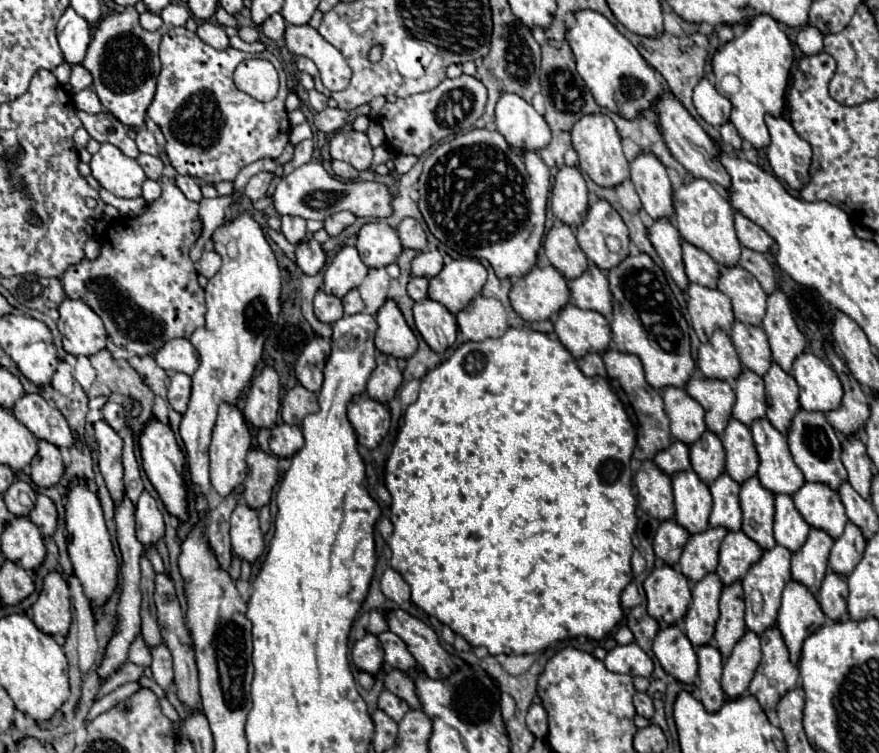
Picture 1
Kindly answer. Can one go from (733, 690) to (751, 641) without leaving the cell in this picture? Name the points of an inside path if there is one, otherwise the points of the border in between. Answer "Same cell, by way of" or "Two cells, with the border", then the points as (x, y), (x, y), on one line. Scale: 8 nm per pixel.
Same cell, by way of (727, 670)

